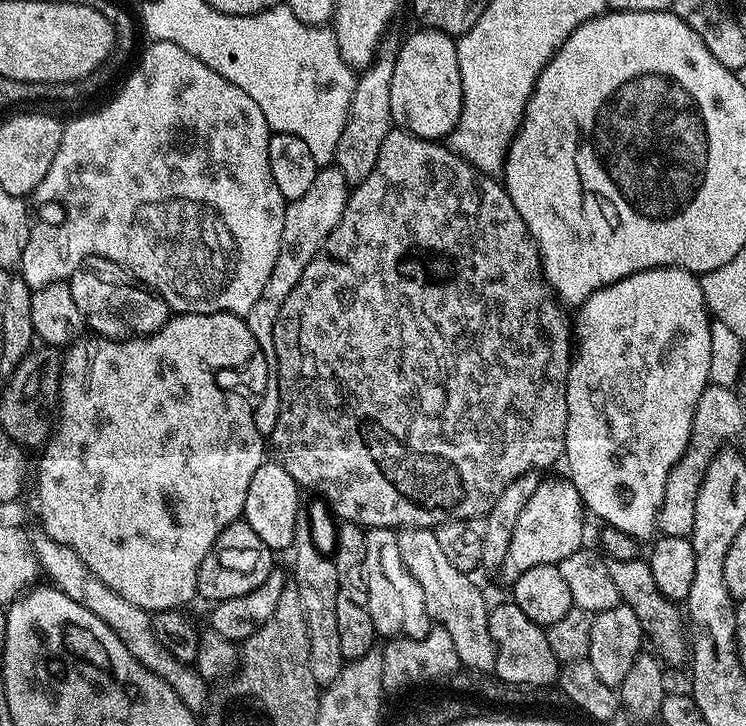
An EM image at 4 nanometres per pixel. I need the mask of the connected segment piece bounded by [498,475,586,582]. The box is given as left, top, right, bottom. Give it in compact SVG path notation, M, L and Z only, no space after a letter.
M563 475L541 479L538 490L530 494L530 502L522 506L518 522L514 525L514 538L506 550L498 575L505 582L517 580L530 566L559 565L562 558L570 558L585 543L584 516L586 509L572 481Z

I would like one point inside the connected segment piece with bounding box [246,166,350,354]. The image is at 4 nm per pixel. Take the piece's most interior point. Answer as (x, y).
(308, 221)

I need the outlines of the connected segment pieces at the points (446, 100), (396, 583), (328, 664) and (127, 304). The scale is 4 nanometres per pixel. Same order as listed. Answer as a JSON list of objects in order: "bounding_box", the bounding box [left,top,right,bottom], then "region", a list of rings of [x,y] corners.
[{"bounding_box":[390,27,462,142],"region":[[[425,27],[419,31],[410,33],[404,44],[402,40],[396,53],[394,74],[390,78],[390,114],[397,129],[423,140],[440,142],[451,137],[462,114],[462,74],[458,70],[458,50],[456,40],[444,32]]]},{"bounding_box":[364,528,434,640],"region":[[[370,528],[365,531],[366,562],[364,563],[364,581],[368,584],[368,603],[366,605],[370,614],[370,622],[374,622],[377,633],[384,638],[409,636],[417,640],[426,638],[428,631],[433,628],[434,621],[429,616],[424,605],[422,586],[414,582],[410,570],[406,570],[406,562],[402,562],[402,554],[398,550],[396,532],[390,528]]]},{"bounding_box":[290,499,346,686],"region":[[[305,499],[301,503],[290,555],[292,555],[292,568],[296,571],[294,583],[302,598],[306,614],[306,630],[310,638],[310,674],[314,674],[317,684],[327,686],[334,683],[346,663],[338,643],[337,607],[340,587],[338,570],[332,557],[336,552],[338,520],[328,507],[327,500],[315,499]]]},{"bounding_box":[66,256,170,340],"region":[[[90,256],[81,263],[80,267],[72,271],[72,275],[68,277],[66,283],[78,310],[84,314],[85,325],[95,335],[106,336],[109,340],[126,340],[137,334],[156,332],[170,319],[170,309],[164,299],[157,292],[149,291],[143,284],[137,282],[112,260],[104,260],[100,256]]]}]

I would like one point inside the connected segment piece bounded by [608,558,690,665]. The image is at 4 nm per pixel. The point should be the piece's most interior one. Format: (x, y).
(663, 621)

